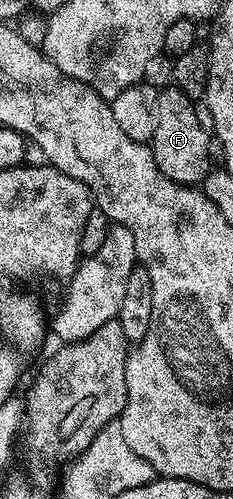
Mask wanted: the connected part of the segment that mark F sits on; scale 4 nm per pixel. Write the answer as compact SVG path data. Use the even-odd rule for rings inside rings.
M168 86L169 88L161 88L157 94L155 102L155 134L151 141L153 150L153 161L157 164L160 172L171 182L176 184L184 184L186 186L197 186L204 181L205 177L211 171L209 165L209 140L211 144L211 132L208 127L201 125L201 120L197 117L198 105L191 98L187 98L187 94L183 94L183 90L179 90L176 86Z

